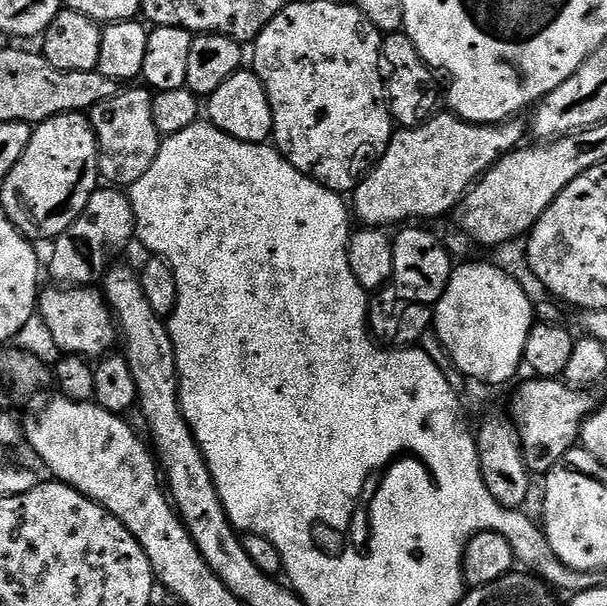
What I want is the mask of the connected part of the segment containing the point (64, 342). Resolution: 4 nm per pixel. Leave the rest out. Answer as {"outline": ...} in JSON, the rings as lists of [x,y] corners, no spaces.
{"outline":[[[94,287],[43,288],[40,293],[40,321],[46,324],[54,345],[66,355],[101,359],[116,345],[116,322],[106,298]]]}

